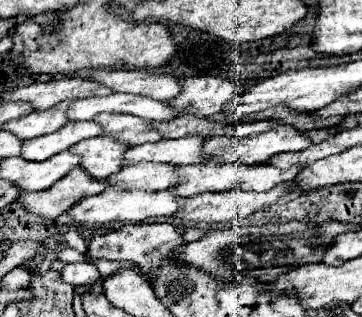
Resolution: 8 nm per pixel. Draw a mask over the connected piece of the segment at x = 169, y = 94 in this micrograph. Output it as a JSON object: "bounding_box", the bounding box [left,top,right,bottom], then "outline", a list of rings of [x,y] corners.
{"bounding_box":[88,70,180,100],"outline":[[[94,70],[88,80],[106,84],[108,88],[114,88],[114,92],[150,96],[154,100],[170,100],[180,92],[180,84],[174,76],[142,70]]]}

